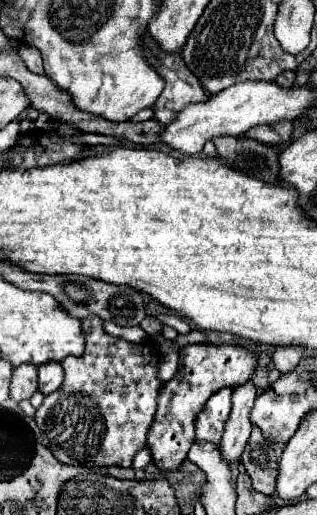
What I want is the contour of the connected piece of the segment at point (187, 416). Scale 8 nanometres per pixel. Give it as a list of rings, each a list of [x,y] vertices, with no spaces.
[[[197,343],[179,351],[179,369],[171,381],[167,381],[157,397],[157,413],[147,435],[153,461],[163,469],[179,467],[195,439],[195,415],[203,409],[203,403],[221,387],[237,387],[247,383],[257,369],[257,355],[241,345],[211,345]]]

